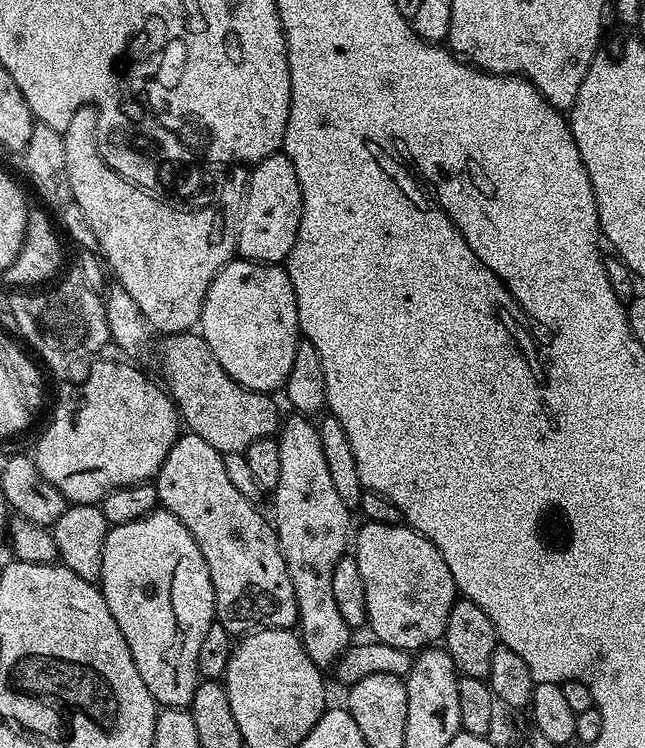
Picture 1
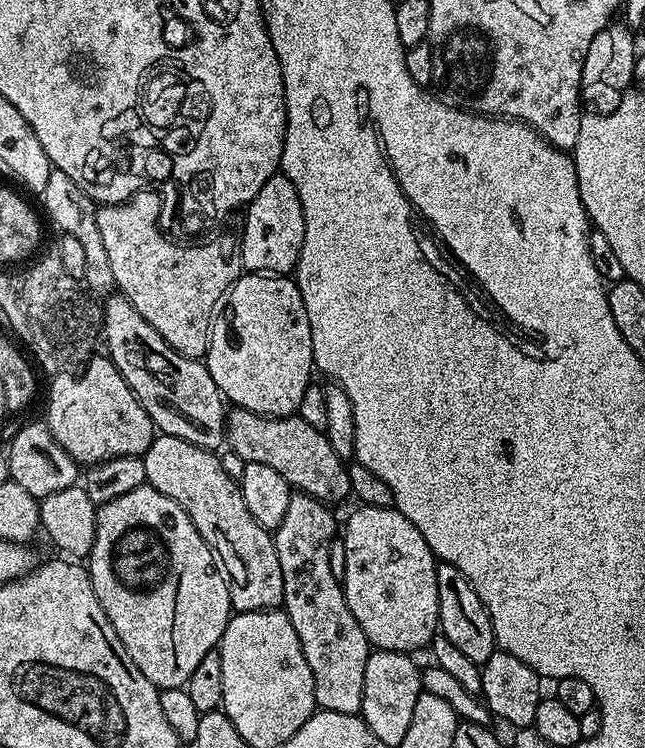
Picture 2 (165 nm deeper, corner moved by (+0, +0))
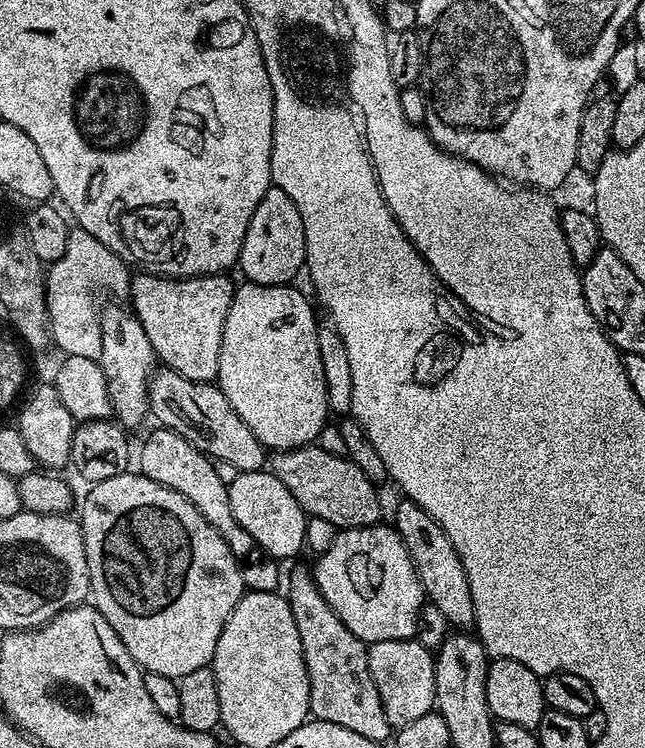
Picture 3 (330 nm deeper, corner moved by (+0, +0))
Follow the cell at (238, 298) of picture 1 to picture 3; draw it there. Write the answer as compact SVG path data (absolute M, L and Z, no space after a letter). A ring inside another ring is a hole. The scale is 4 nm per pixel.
M244 282L237 287L230 302L230 314L226 314L216 375L218 387L226 394L230 406L238 410L238 418L250 426L254 438L268 450L302 448L313 443L330 420L322 354L318 350L320 328L312 313L313 301L309 297L308 300L296 286Z

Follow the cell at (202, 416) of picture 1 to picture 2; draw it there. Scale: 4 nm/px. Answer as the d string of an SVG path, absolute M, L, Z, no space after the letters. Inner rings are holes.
M233 407L226 416L226 444L245 464L262 462L262 466L271 466L296 492L305 492L329 506L352 496L348 464L334 454L334 446L330 446L327 436L298 414L259 416L245 408Z

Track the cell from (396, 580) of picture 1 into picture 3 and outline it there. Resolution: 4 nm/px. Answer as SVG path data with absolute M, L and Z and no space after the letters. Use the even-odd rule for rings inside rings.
M381 522L362 526L361 528L346 528L337 531L334 546L330 550L319 553L317 564L314 564L316 585L330 602L334 614L346 622L346 630L350 630L364 641L365 644L374 642L390 642L391 640L410 640L416 635L416 627L420 625L420 607L426 602L426 597L418 574L414 570L414 562L402 542L395 527L386 526Z

